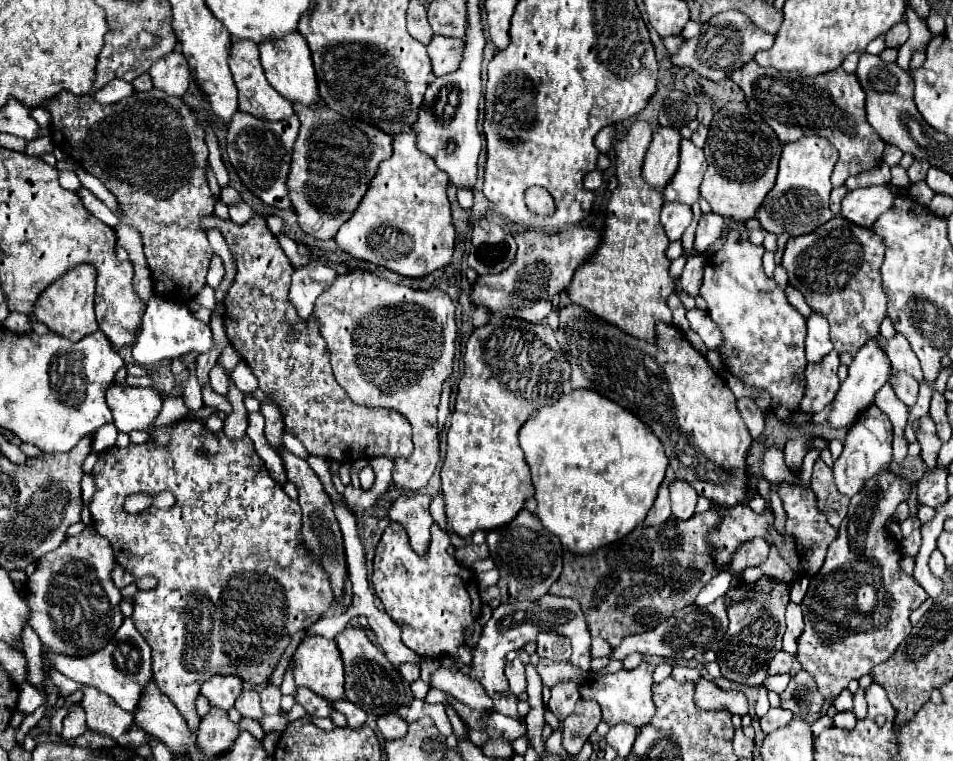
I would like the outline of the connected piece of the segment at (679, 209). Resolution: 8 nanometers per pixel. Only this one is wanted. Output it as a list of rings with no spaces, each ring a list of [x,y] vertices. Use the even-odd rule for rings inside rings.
[[[665,202],[663,210],[661,210],[661,226],[665,228],[667,238],[673,240],[681,240],[685,228],[691,224],[693,220],[693,212],[689,206],[683,204],[671,204]]]

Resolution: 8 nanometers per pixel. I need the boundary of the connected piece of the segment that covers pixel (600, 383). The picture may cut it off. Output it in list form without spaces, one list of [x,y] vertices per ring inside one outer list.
[[[565,304],[559,310],[559,328],[555,334],[565,358],[573,368],[571,388],[595,390],[601,396],[619,402],[619,406],[631,410],[635,416],[647,422],[647,426],[651,426],[651,430],[663,442],[669,466],[673,468],[677,480],[685,480],[697,490],[699,496],[711,498],[723,506],[735,506],[737,502],[747,500],[749,490],[745,476],[745,456],[753,438],[737,412],[735,396],[727,388],[723,376],[709,366],[705,356],[689,344],[677,326],[657,322],[655,342],[643,342],[621,332],[611,322],[591,314],[577,304]]]

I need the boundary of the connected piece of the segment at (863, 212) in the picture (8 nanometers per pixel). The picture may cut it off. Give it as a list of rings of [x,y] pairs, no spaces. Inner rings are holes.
[[[893,184],[889,186],[867,186],[857,188],[847,194],[841,202],[841,216],[847,222],[853,222],[863,228],[871,228],[871,224],[893,206],[897,188]]]

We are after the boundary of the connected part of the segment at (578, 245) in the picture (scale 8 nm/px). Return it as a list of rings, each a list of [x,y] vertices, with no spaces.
[[[575,226],[555,234],[543,230],[519,230],[513,236],[519,246],[515,262],[499,274],[479,276],[471,286],[471,304],[487,308],[491,314],[507,308],[507,316],[539,324],[551,312],[551,298],[567,290],[575,270],[597,250],[601,234],[591,228]]]

